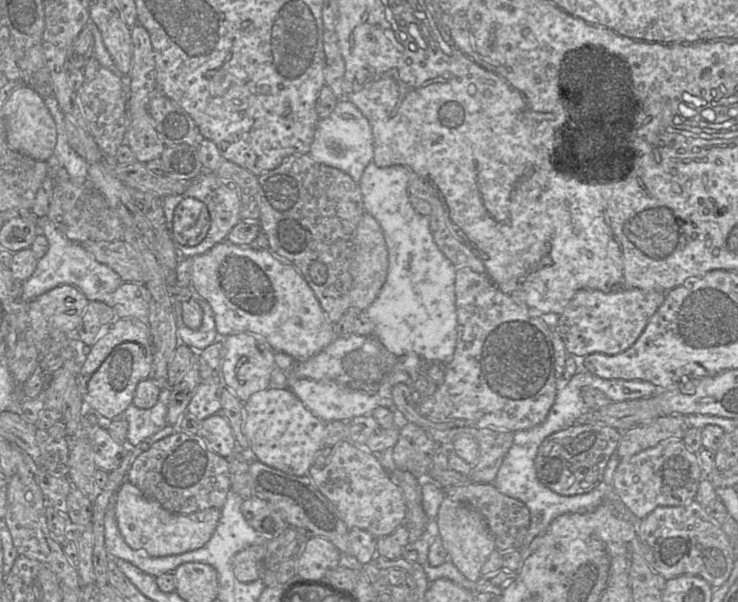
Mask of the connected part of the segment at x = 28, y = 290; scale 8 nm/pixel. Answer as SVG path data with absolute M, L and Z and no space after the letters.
M47 217L39 218L40 234L48 241L48 251L38 259L34 273L23 282L22 300L30 302L39 295L61 285L77 287L89 301L100 301L109 306L109 297L123 283L120 276L108 266L98 262L86 251L82 243L69 240Z

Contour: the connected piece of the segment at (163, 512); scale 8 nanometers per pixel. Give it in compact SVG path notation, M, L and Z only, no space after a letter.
M125 481L115 494L115 516L125 542L135 550L145 550L151 556L180 554L205 545L214 533L221 511L209 508L191 514L175 514L157 501L147 498L136 486Z

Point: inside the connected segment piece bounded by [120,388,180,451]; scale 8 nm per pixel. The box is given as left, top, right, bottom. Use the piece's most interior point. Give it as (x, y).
(145, 426)

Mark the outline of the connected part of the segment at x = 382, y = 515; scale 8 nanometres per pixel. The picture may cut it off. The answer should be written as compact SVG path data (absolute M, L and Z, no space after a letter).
M352 442L338 443L325 466L312 465L308 476L349 529L359 528L379 538L390 535L405 521L407 507L400 487L385 471L376 454Z

